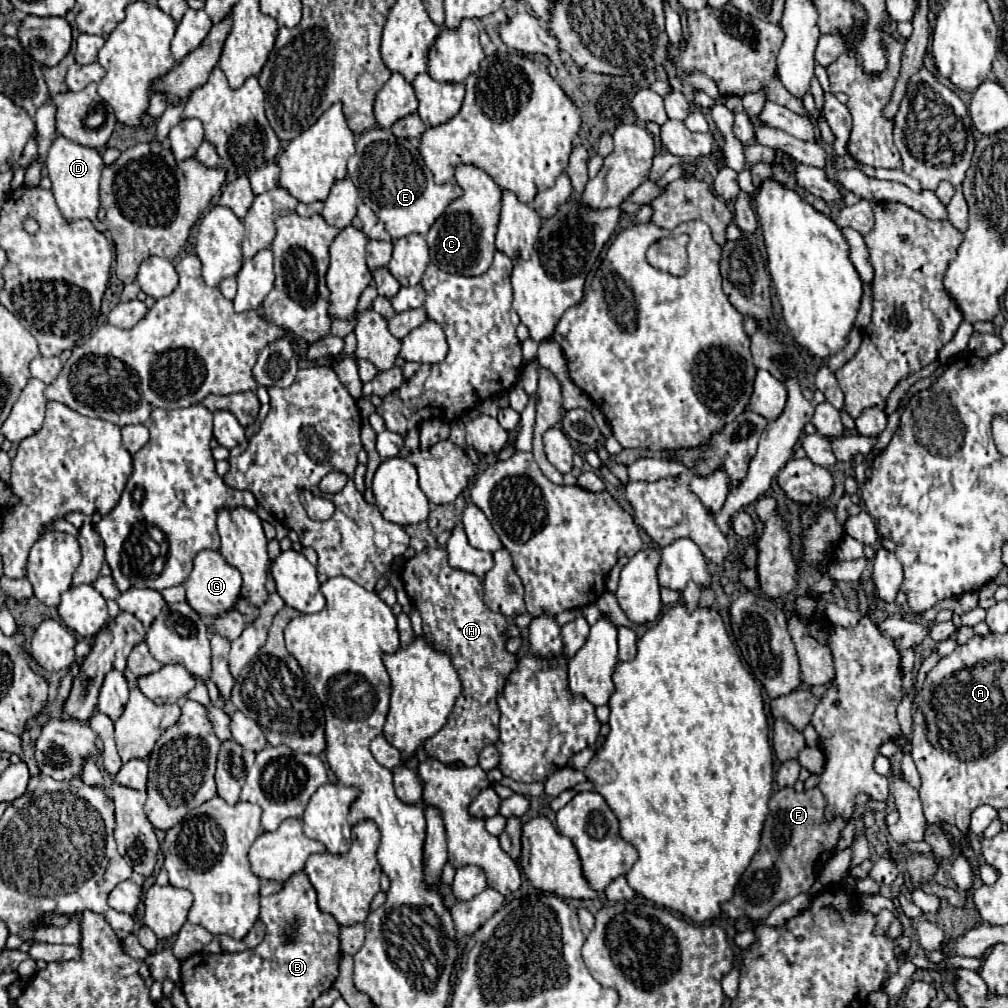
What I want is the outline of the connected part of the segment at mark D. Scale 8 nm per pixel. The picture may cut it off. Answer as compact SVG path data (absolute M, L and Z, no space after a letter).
M59 136L47 152L45 168L47 168L49 180L51 180L51 192L57 200L57 206L59 206L63 218L67 218L67 222L75 222L79 218L87 218L91 222L97 220L99 180L101 180L101 170L103 170L101 154L93 148L73 144L67 138Z

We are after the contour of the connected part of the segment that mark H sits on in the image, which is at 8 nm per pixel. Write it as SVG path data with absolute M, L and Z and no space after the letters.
M427 546L423 552L403 562L399 576L411 604L423 618L423 634L429 646L449 654L463 684L463 692L455 700L447 724L425 740L425 752L443 764L461 760L465 766L475 766L481 748L495 744L499 738L499 708L495 698L517 662L515 654L505 650L503 630L507 620L485 606L483 580L479 576L449 566L445 548Z

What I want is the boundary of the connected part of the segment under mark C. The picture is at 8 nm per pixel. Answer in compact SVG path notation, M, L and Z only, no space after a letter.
M457 166L455 180L463 188L463 196L453 200L445 208L445 216L441 216L431 230L427 232L425 240L429 244L431 262L441 270L459 276L479 276L485 274L493 262L495 250L495 232L499 222L501 210L501 190L493 182L493 178L479 170L477 166Z

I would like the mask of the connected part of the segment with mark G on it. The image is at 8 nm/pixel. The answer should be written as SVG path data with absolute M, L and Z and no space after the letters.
M203 550L195 556L193 562L193 570L187 578L187 582L183 582L185 592L187 592L187 604L199 612L203 618L211 618L223 612L233 610L235 600L239 598L239 588L241 588L241 574L237 568L229 566L223 556L219 552L213 550Z

